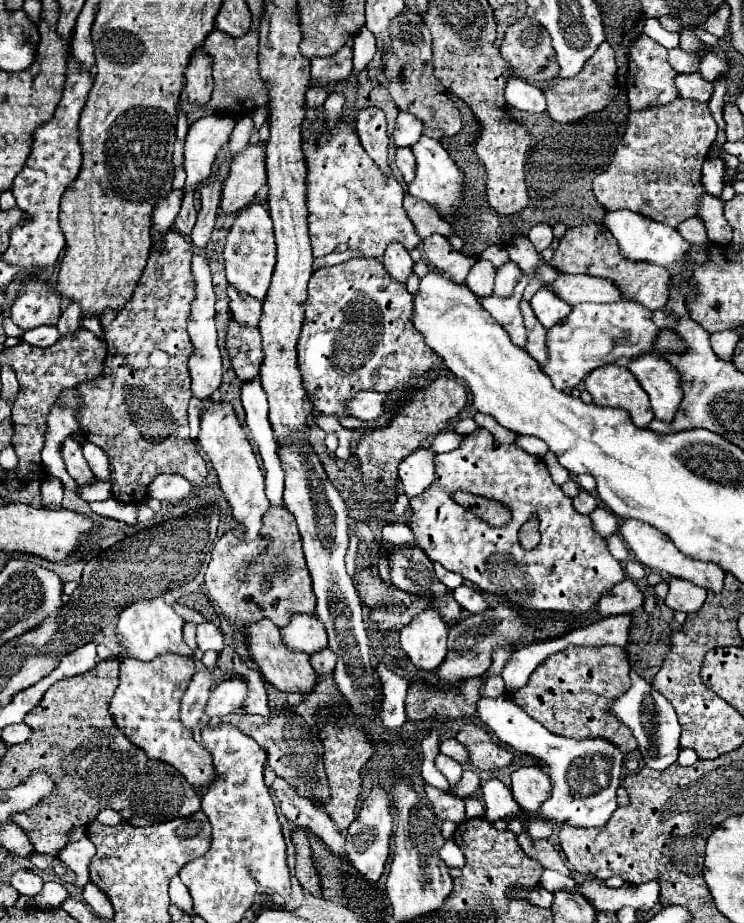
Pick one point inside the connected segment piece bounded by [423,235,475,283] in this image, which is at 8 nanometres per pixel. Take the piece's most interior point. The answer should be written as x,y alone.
443,257

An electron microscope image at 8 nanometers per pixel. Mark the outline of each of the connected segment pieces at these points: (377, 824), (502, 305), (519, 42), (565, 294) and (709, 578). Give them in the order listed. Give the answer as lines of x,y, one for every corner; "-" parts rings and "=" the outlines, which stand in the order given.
375,785
367,799
361,805
359,815
345,831
345,855
349,863
365,875
369,881
377,881
385,869
385,861
389,857
389,837
393,833
393,815
391,815
391,799
385,789
=
523,277
517,283
517,287
513,289
511,297
499,299
493,293
493,295
487,295
487,297
481,299
481,305
491,313
491,317
499,325
503,325
503,329
507,331
507,335
511,337
511,341
517,347
525,347
525,341
527,341
527,331
525,331
525,325
523,325
523,315
521,315
521,309
519,309
519,301
523,297
525,285
527,285
527,277
=
531,17
519,19
517,23
513,23
505,31
501,53
503,53
503,59
509,63
509,67
513,69
513,73
517,77
527,77
535,83
545,83
545,81
557,77
559,67
555,63
555,51
551,47
551,37
543,29
543,25
535,23
535,19
531,19
=
559,273
559,279
555,279
555,283
549,283
547,287
571,307
579,303
613,303
623,299
619,287
611,285
611,281
591,275
=
625,519
619,525
619,535
623,537
623,541
627,543
627,547
635,553
637,561
651,567
651,569
659,569
661,573
669,575
669,577
679,577
679,579
687,579
691,583
699,583
699,587
711,589
715,593
719,593
723,589
723,569
717,563
707,563
707,561
699,561
699,559
691,559
687,555
683,555
673,543
671,539
667,539
667,535
659,533
655,527
643,523
643,521
635,521
635,519

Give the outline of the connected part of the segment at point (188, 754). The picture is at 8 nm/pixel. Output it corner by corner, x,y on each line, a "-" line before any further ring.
171,653
159,655
159,659
153,659
153,663
139,663
139,659
123,659
119,687
109,701
109,711
111,711
111,717
113,717
115,725
119,727
119,731
135,747
143,749
145,755
151,759
159,759
163,763
173,765
197,791
205,791
217,779
211,753
207,749
203,749
199,743
195,743
193,733
187,731
179,721
179,703
181,703
181,697
193,677
193,673
195,673
195,663
189,657
181,657
181,655
171,655

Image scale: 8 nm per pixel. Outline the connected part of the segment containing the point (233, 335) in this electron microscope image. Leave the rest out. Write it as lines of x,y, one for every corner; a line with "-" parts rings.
235,319
229,321
225,347
231,359
231,365
241,381
249,381
259,375
259,367
263,361
261,349
261,333
257,327
241,325

